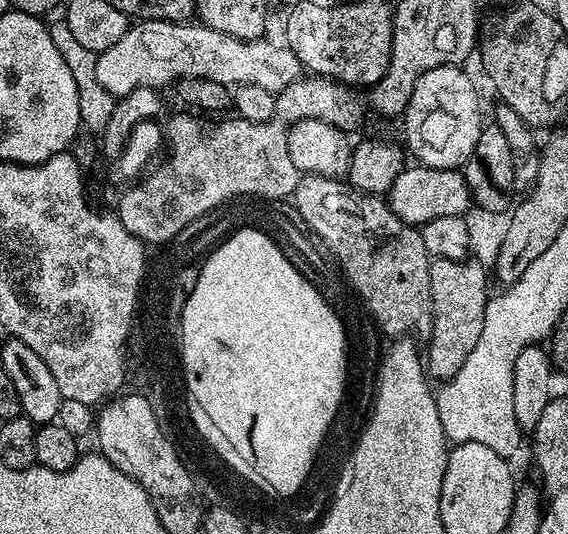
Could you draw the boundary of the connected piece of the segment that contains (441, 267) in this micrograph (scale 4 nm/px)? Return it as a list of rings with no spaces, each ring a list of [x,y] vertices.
[[[475,257],[432,259],[428,268],[432,294],[432,333],[426,339],[426,371],[435,382],[437,379],[437,384],[443,385],[458,373],[458,369],[462,369],[462,365],[466,365],[466,357],[470,357],[474,345],[478,345],[478,337],[482,337],[486,305],[490,298],[488,275]]]

